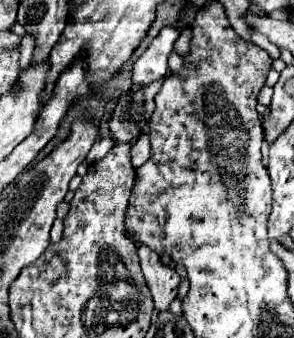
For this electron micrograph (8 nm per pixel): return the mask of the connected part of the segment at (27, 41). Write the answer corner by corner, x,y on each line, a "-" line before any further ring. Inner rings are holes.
25,33
22,37
20,50
20,72
22,72
31,62
35,47
35,38
29,33

